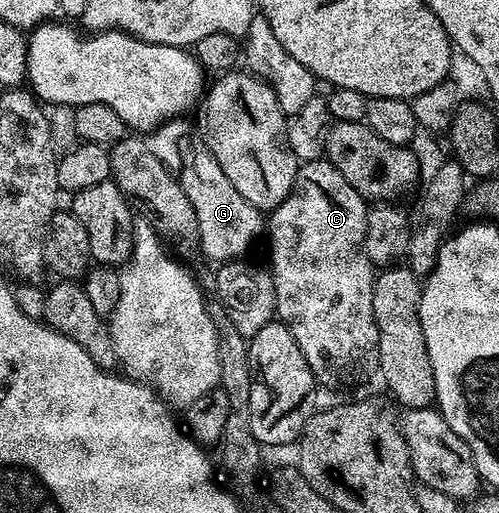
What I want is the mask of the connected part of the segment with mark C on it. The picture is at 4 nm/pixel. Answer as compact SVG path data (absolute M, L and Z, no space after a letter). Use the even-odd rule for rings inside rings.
M308 161L299 164L298 174L294 180L292 191L269 214L268 217L268 237L270 233L270 265L269 272L274 279L274 290L276 291L276 317L282 324L287 325L292 331L292 339L304 351L304 359L308 359L308 367L312 367L312 375L319 386L327 385L330 389L350 389L353 385L362 385L370 376L375 376L378 369L378 328L374 318L374 308L372 307L372 291L374 290L374 278L376 276L375 266L370 264L366 258L366 214L368 212L368 202L366 198L360 196L354 190L352 183L336 171L336 167L329 161Z

